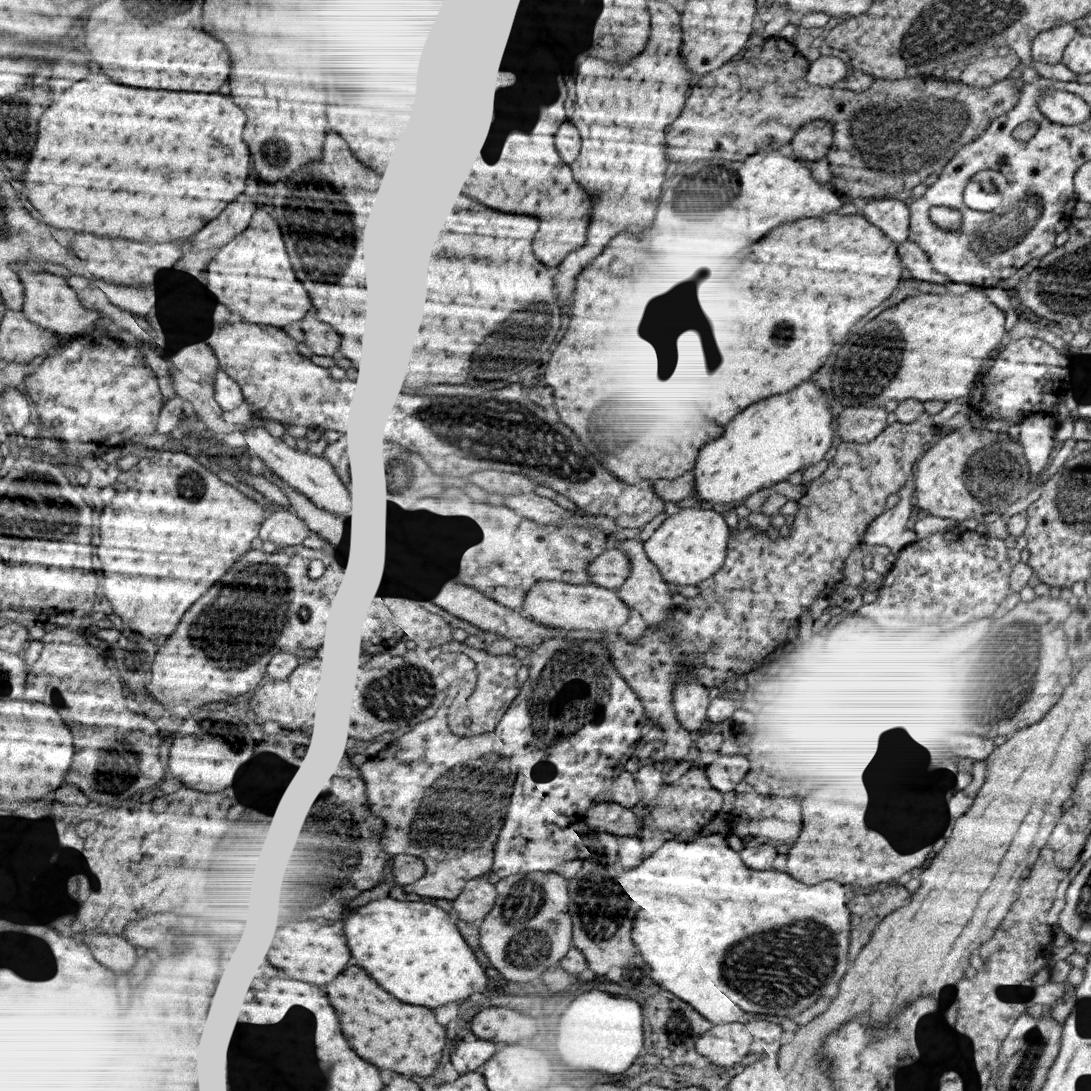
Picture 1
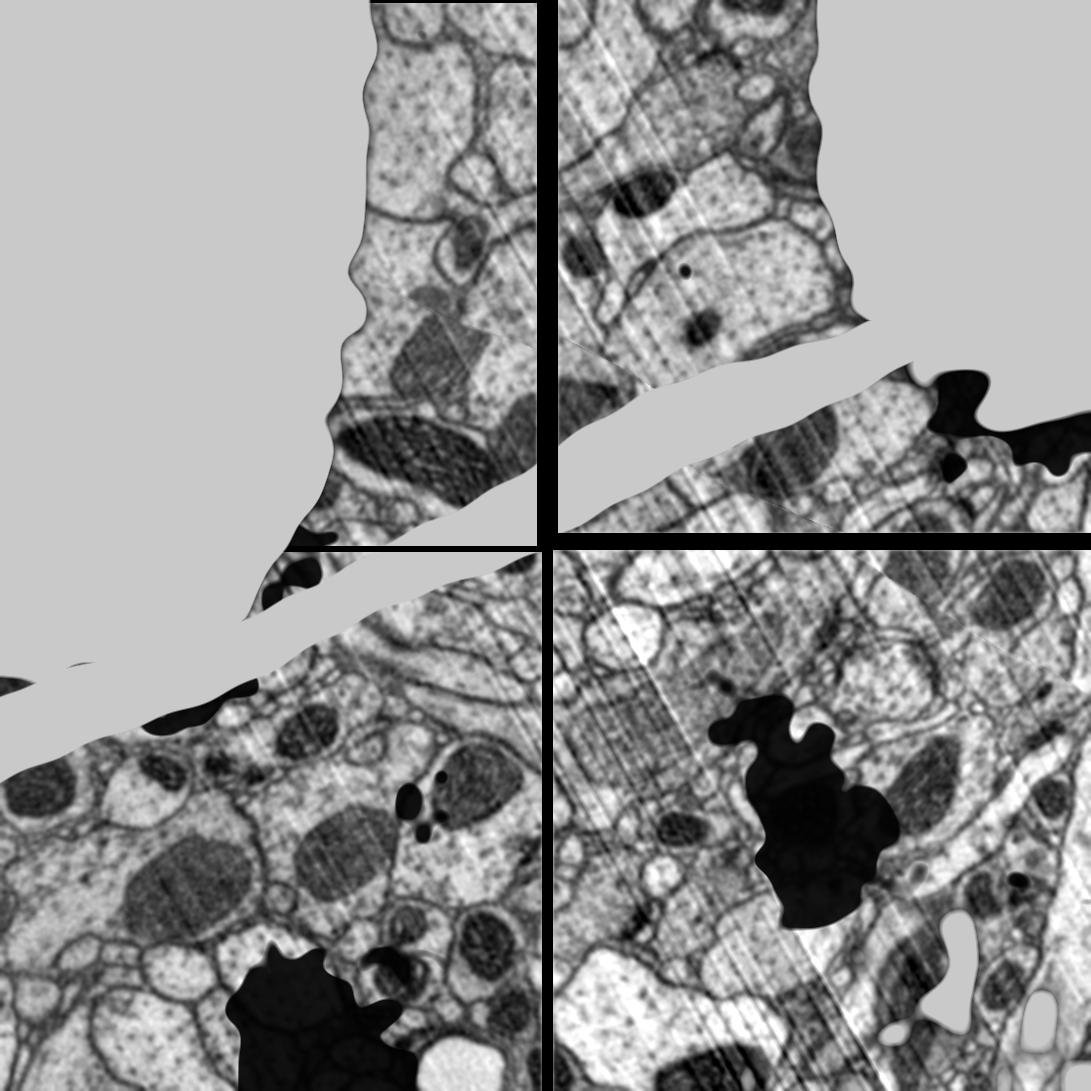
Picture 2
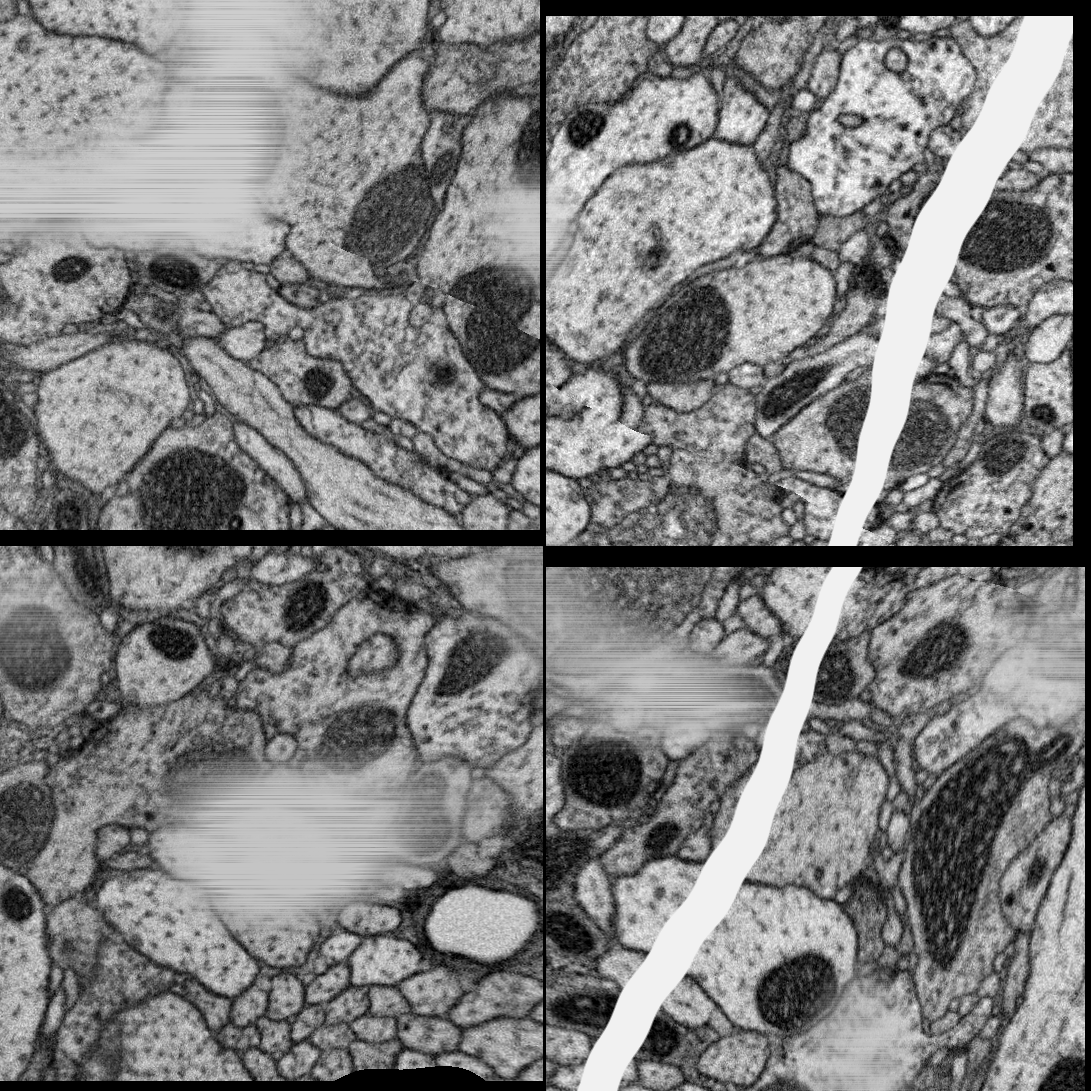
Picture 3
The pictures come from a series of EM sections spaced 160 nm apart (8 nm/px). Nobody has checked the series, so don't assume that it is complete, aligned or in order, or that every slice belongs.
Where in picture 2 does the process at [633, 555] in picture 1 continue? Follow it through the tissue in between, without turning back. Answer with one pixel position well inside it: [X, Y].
[522, 617]

